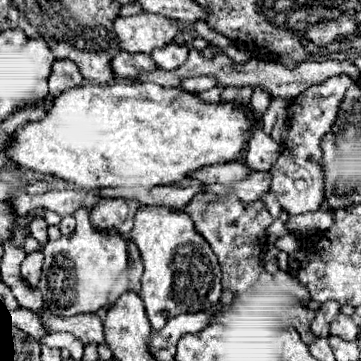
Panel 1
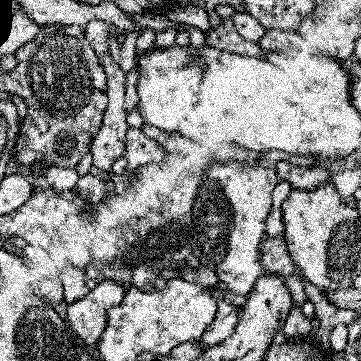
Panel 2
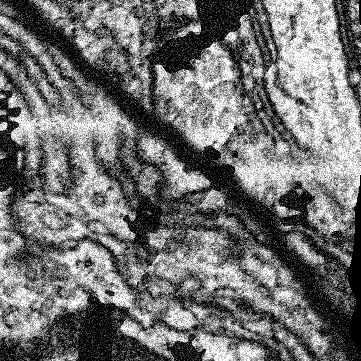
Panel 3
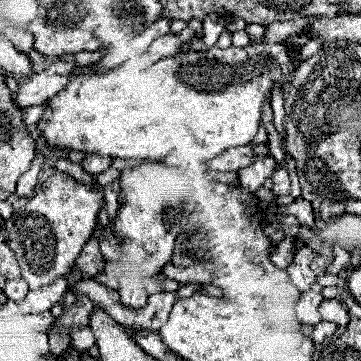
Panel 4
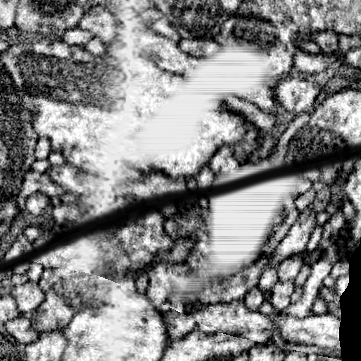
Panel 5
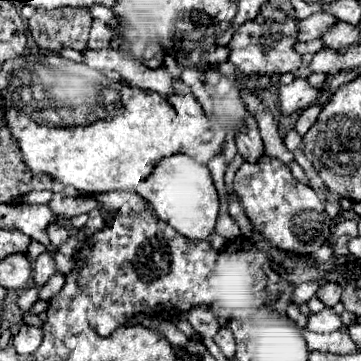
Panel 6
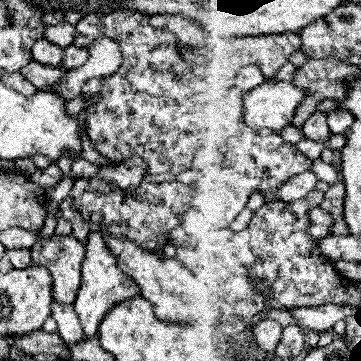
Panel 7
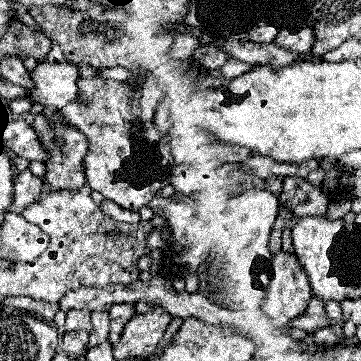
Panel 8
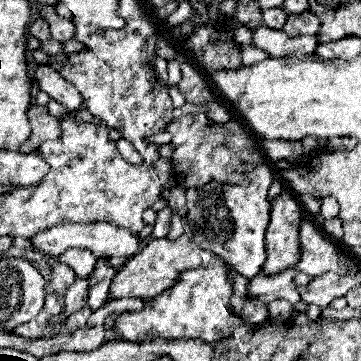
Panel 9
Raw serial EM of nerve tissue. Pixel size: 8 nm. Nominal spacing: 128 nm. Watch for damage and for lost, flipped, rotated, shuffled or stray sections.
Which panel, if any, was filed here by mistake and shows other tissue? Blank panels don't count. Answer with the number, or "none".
3

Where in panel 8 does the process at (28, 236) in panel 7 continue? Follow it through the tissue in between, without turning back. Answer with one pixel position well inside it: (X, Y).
(305, 201)

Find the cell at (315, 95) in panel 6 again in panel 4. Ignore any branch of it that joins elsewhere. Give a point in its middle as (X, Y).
(8, 59)

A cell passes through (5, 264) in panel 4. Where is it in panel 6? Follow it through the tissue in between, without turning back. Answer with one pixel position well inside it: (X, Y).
(330, 294)

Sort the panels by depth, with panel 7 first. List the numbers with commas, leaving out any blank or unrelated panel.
7, 9, 8, 1, 2, 4, 5, 6

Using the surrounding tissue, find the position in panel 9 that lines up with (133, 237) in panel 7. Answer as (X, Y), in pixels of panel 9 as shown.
(222, 175)

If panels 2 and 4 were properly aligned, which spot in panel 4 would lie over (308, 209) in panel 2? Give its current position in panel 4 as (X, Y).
(72, 211)

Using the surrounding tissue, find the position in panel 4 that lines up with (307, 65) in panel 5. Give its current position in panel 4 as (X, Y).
(17, 38)

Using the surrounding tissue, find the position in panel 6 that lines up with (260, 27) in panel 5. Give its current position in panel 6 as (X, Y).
(277, 23)

